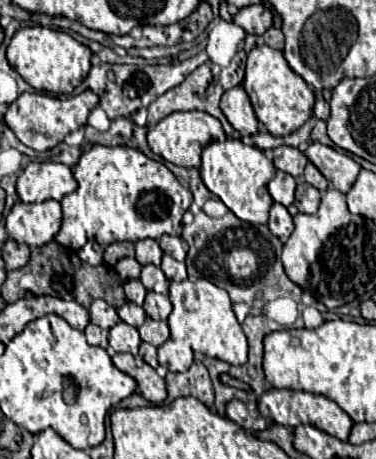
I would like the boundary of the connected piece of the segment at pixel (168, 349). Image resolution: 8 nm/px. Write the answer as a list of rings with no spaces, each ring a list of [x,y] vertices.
[[[166,340],[162,346],[158,346],[158,364],[170,372],[186,372],[192,362],[192,348],[184,340]]]

